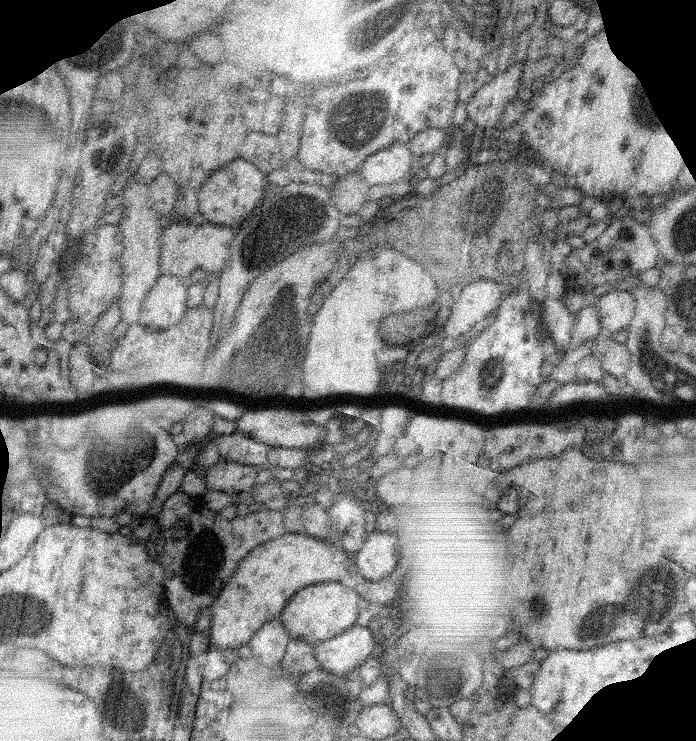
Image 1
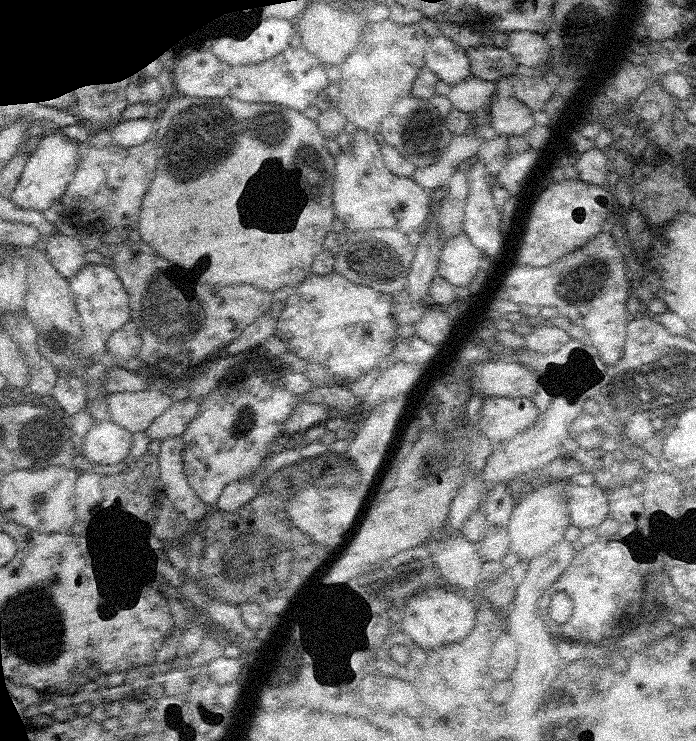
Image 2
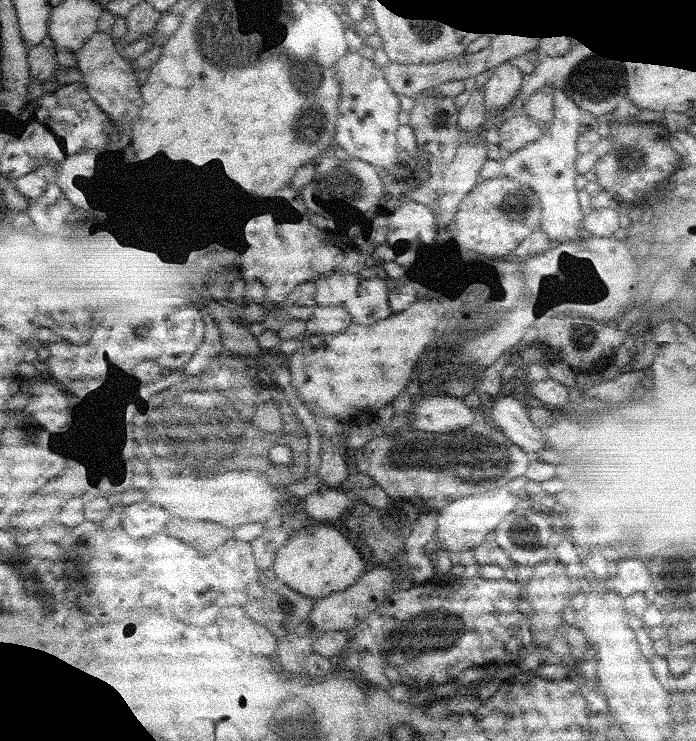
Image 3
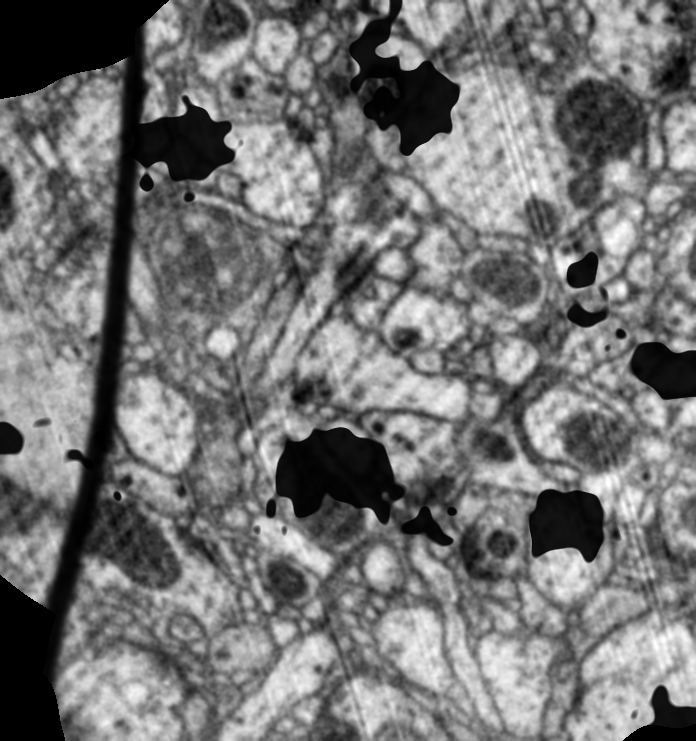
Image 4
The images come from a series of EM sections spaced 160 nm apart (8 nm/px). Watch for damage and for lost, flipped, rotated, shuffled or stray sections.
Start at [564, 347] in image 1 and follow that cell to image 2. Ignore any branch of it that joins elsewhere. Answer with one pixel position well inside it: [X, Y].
[175, 489]

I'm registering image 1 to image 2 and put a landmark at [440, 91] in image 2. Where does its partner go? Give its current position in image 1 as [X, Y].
[431, 717]

